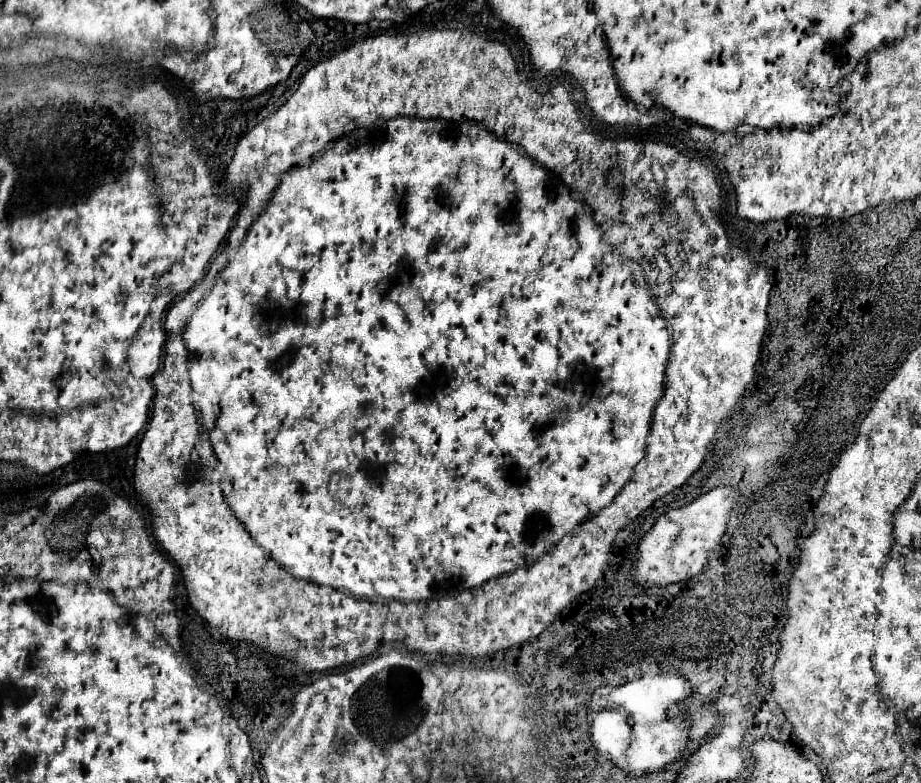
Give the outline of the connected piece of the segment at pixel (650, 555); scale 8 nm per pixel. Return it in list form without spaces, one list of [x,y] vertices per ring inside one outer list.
[[[717,487],[697,497],[693,503],[661,515],[653,529],[639,543],[637,561],[631,571],[631,581],[647,589],[653,589],[659,585],[687,581],[701,573],[703,565],[719,547],[719,541],[727,527],[729,511],[737,503],[737,497],[739,493],[733,487]]]

